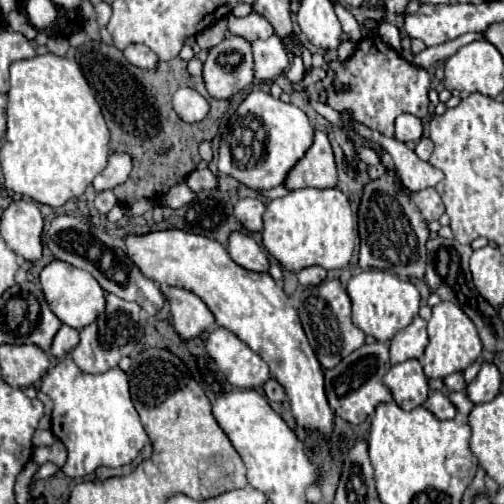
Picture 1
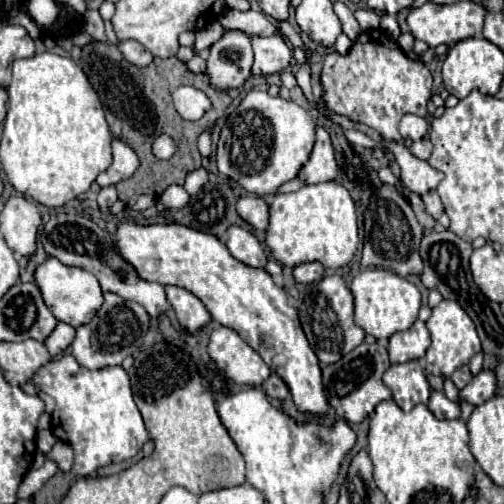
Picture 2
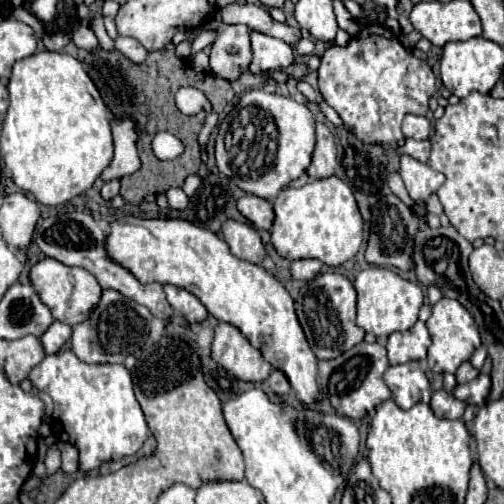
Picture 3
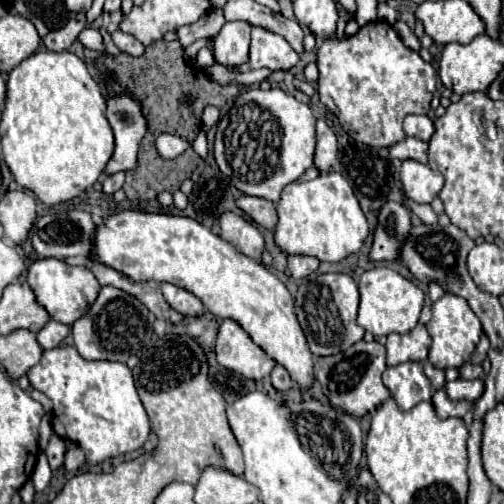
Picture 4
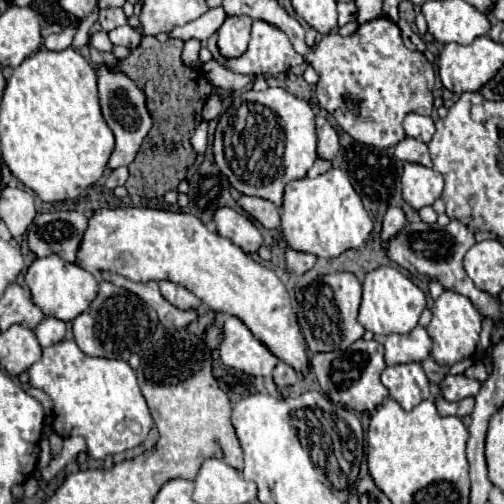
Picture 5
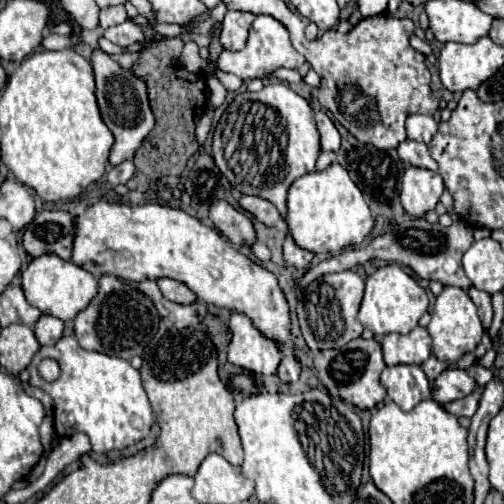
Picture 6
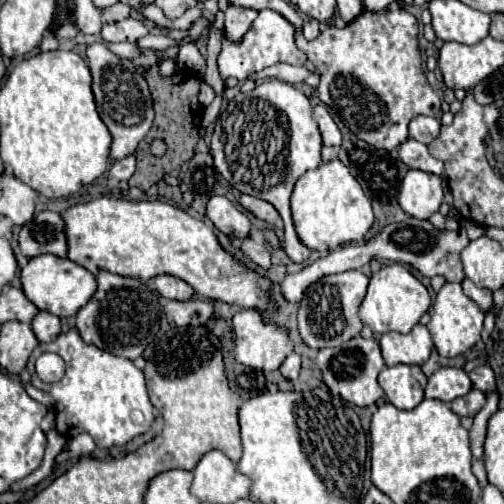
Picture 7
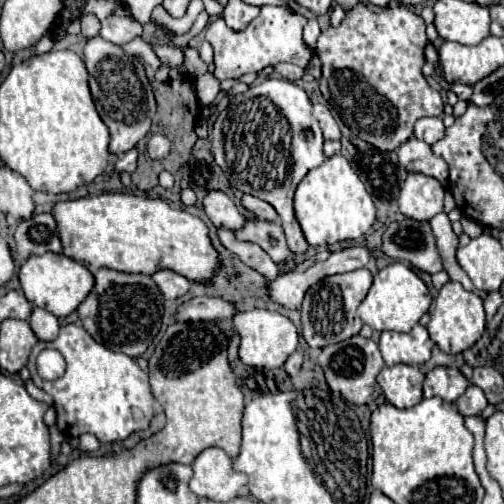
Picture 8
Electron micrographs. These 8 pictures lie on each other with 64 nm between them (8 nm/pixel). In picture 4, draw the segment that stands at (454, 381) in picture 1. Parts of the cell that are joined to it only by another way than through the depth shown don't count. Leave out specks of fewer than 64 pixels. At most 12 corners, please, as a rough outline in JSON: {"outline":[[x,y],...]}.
{"outline":[[466,362],[460,368],[460,378],[476,380],[484,378],[480,364]]}

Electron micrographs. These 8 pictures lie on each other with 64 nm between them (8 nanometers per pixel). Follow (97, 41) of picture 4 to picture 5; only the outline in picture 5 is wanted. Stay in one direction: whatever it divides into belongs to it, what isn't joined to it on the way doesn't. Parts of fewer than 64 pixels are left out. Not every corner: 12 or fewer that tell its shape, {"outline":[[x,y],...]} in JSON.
{"outline":[[104,32],[90,38],[90,46],[112,52],[114,44]]}

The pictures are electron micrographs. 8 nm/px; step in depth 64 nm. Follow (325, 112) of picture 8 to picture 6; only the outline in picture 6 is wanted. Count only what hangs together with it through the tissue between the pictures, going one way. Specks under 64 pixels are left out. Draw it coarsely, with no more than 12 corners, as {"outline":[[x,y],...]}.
{"outline":[[324,110],[316,112],[322,150],[338,150],[340,134]]}

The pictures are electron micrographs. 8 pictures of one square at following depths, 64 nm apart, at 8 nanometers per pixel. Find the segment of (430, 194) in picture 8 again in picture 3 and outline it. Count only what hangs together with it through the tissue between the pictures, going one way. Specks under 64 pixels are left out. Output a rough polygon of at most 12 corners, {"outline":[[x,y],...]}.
{"outline":[[410,156],[400,176],[412,200],[426,202],[444,184],[444,174]]}

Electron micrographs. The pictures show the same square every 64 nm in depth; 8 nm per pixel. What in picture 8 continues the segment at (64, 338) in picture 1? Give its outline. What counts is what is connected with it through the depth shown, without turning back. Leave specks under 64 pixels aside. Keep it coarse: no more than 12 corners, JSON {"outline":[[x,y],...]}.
{"outline":[[34,308],[30,326],[38,340],[58,336],[58,318]]}

